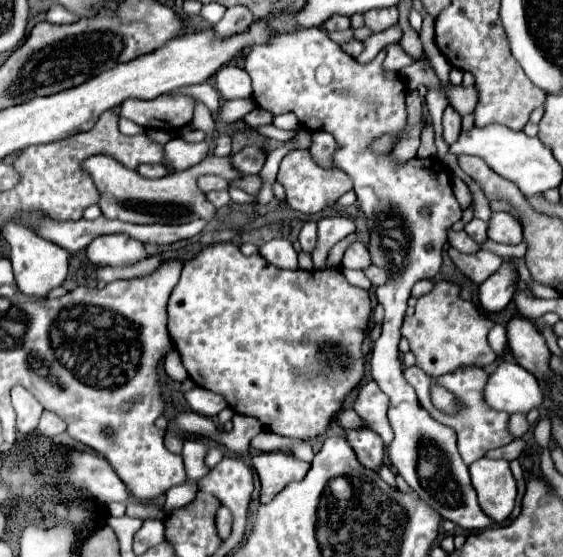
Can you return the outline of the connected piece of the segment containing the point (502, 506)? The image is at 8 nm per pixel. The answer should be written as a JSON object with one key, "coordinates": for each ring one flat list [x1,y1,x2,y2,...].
{"coordinates":[[481,458,469,466,479,506,495,522,503,522,515,506,515,478,507,460]]}

